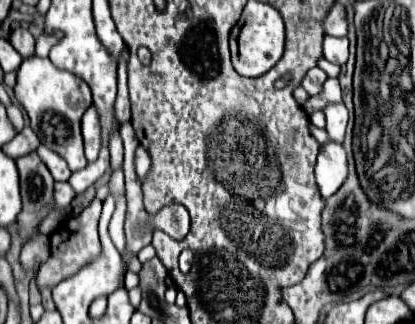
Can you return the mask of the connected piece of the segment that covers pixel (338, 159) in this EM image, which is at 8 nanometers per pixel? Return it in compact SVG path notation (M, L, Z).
M326 140L320 146L318 162L316 162L316 182L322 198L332 196L346 180L346 174L348 174L348 162L342 144L334 140Z

